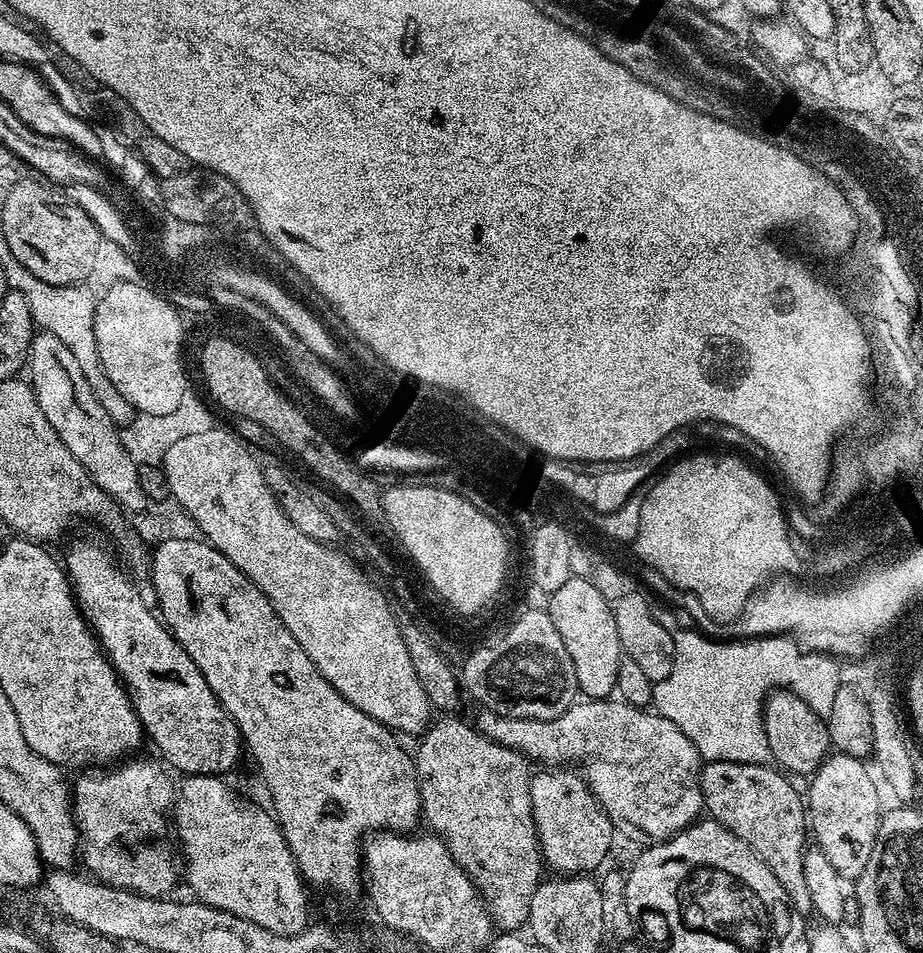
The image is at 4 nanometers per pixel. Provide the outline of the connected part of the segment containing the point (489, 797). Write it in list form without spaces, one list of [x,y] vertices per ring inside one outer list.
[[[448,714],[440,721],[433,723],[423,733],[419,741],[420,749],[415,749],[416,781],[420,784],[420,807],[423,819],[432,823],[431,831],[439,836],[448,846],[453,859],[464,850],[466,828],[474,826],[474,820],[482,820],[486,814],[486,806],[496,806],[498,814],[518,814],[532,816],[530,800],[530,767],[529,761],[514,749],[496,744],[476,731],[471,723],[466,724],[455,715]]]

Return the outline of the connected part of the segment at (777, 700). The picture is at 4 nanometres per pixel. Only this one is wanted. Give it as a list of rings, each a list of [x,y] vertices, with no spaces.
[[[783,690],[769,692],[764,702],[764,729],[766,742],[772,751],[772,760],[788,774],[815,773],[832,748],[825,717],[814,714],[814,710],[810,710],[810,706],[806,706],[806,702],[802,702],[802,698],[798,698],[798,694],[793,692]]]

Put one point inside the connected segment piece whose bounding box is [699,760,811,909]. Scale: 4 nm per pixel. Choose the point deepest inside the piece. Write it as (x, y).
(759, 805)

